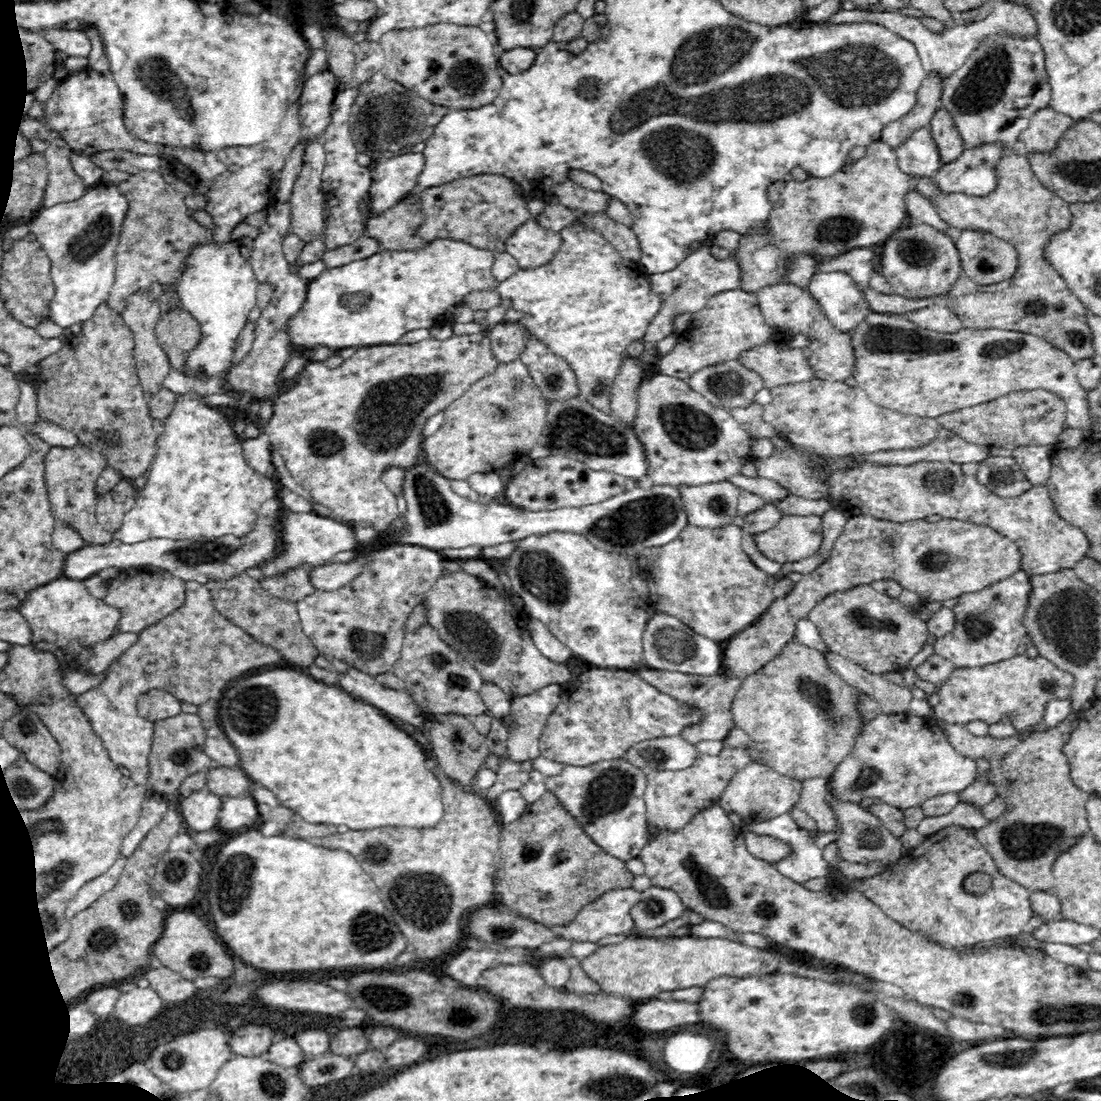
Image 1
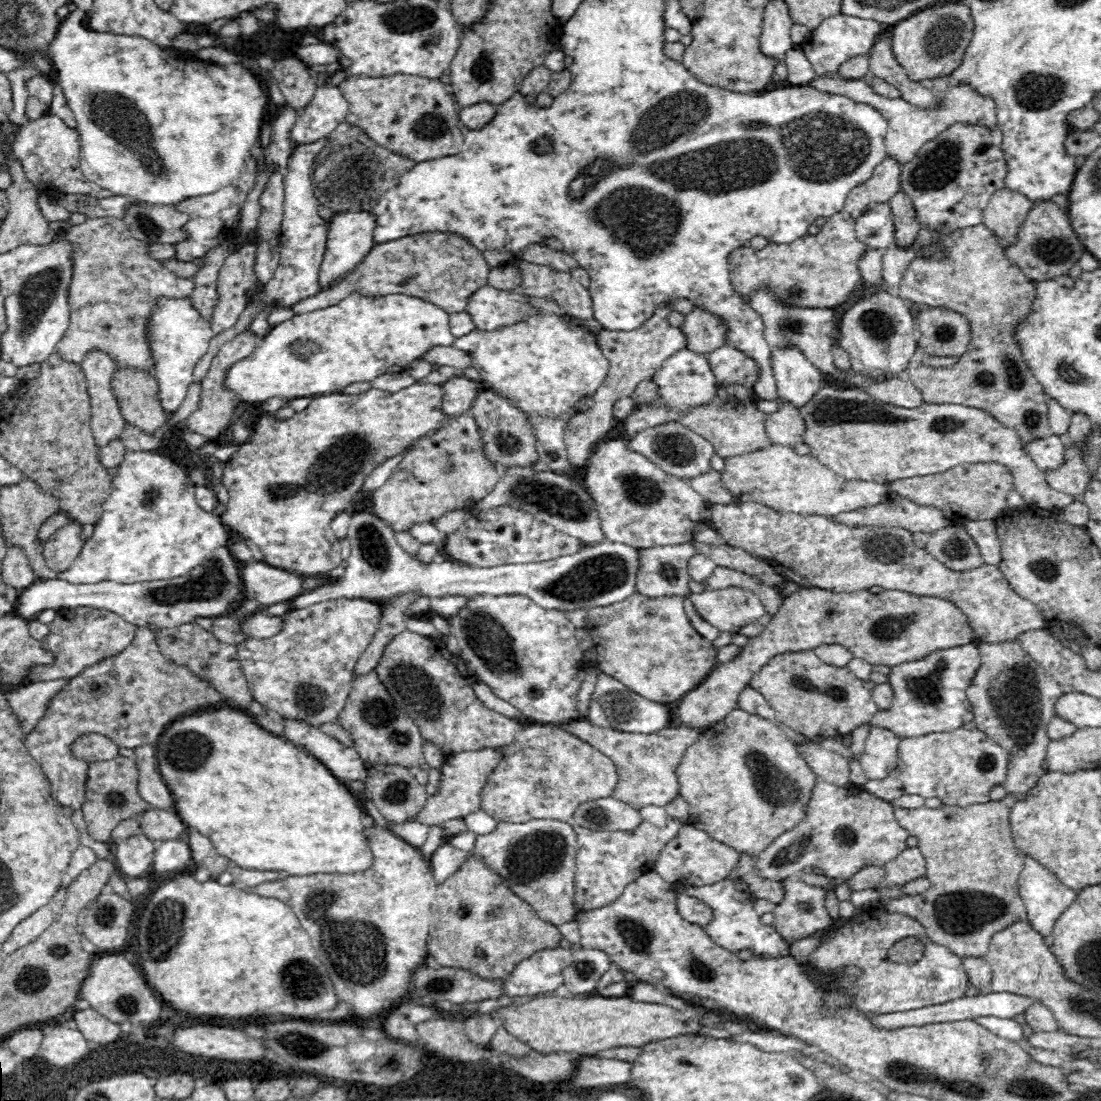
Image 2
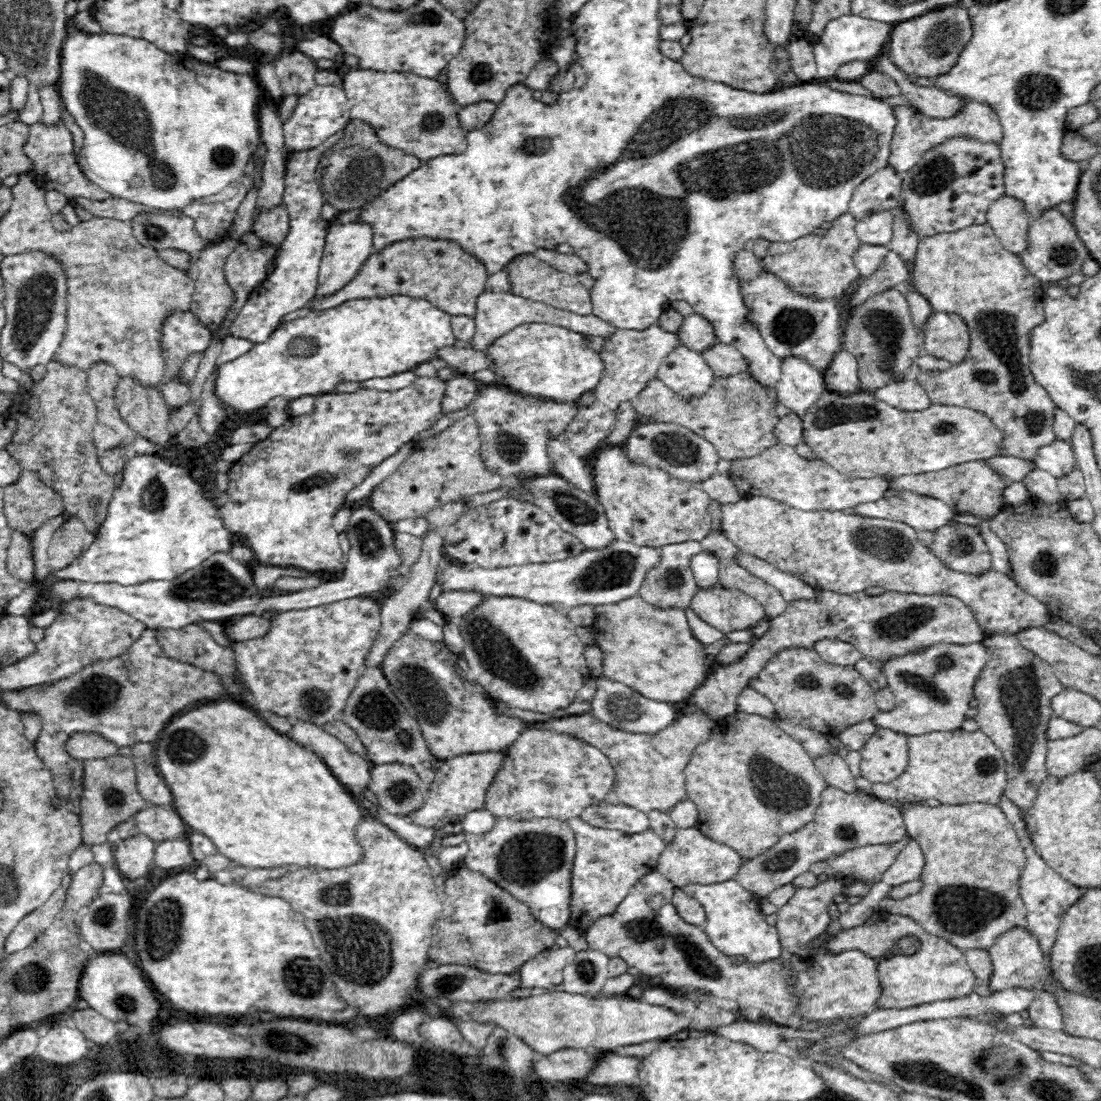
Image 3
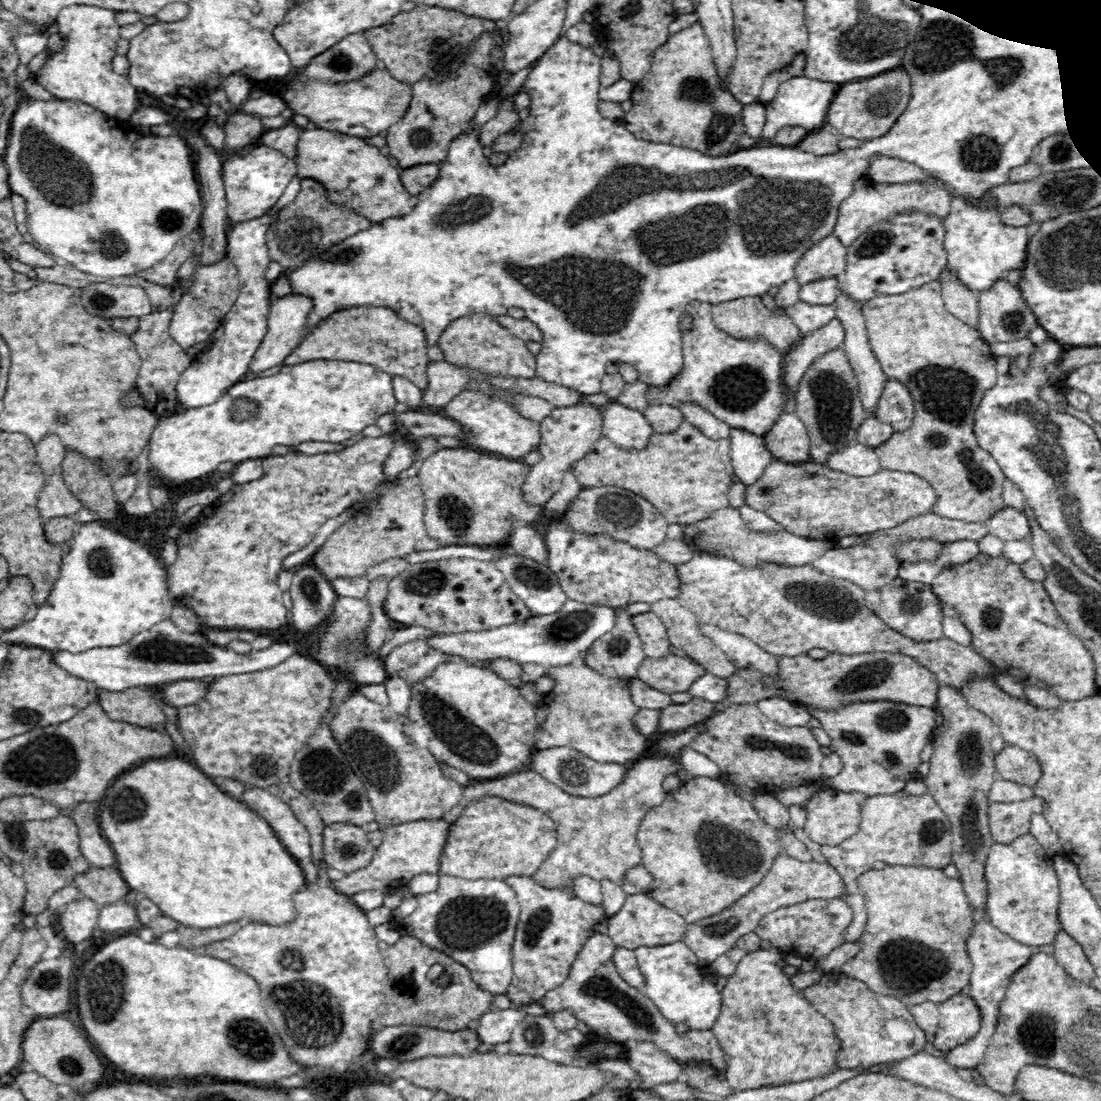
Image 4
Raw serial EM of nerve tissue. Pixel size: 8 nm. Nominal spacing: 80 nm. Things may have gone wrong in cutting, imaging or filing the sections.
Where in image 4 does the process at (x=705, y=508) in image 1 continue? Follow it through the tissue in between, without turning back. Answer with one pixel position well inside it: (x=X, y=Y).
(x=617, y=655)

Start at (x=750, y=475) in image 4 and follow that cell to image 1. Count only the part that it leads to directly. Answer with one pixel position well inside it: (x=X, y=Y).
(x=843, y=304)

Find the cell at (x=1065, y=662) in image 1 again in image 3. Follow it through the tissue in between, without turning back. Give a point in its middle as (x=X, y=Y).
(x=1015, y=692)

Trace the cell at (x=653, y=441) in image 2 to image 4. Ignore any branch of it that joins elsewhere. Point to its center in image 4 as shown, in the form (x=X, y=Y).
(x=612, y=511)

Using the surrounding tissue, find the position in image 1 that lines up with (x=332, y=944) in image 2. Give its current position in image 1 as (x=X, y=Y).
(x=401, y=892)

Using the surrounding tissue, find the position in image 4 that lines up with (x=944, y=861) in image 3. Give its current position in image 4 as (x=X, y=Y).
(x=889, y=923)

